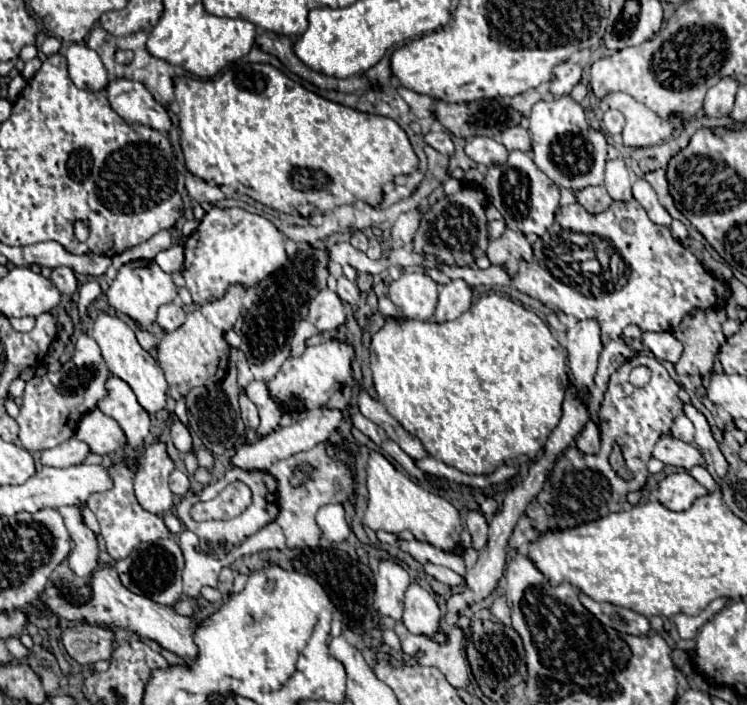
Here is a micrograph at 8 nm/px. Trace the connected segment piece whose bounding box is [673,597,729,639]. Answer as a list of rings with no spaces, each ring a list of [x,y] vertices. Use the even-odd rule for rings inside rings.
[[[719,597],[719,599],[715,599],[715,601],[711,601],[709,605],[707,605],[707,609],[705,611],[701,611],[699,615],[695,615],[695,617],[691,617],[691,615],[683,615],[683,613],[679,613],[679,615],[675,615],[675,625],[677,625],[677,631],[679,631],[679,635],[683,637],[683,639],[693,639],[695,635],[697,635],[697,631],[703,627],[703,623],[707,623],[721,607],[725,607],[729,603],[729,599],[725,599],[725,597]]]

